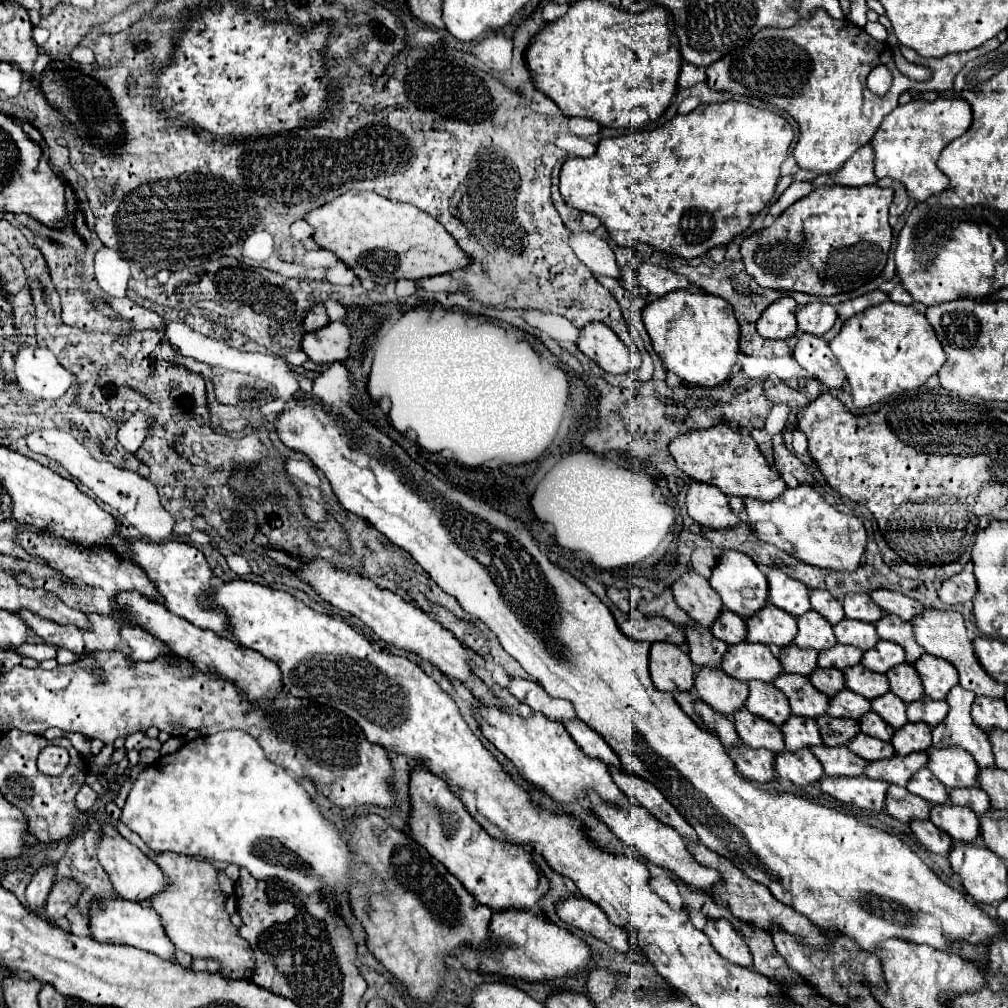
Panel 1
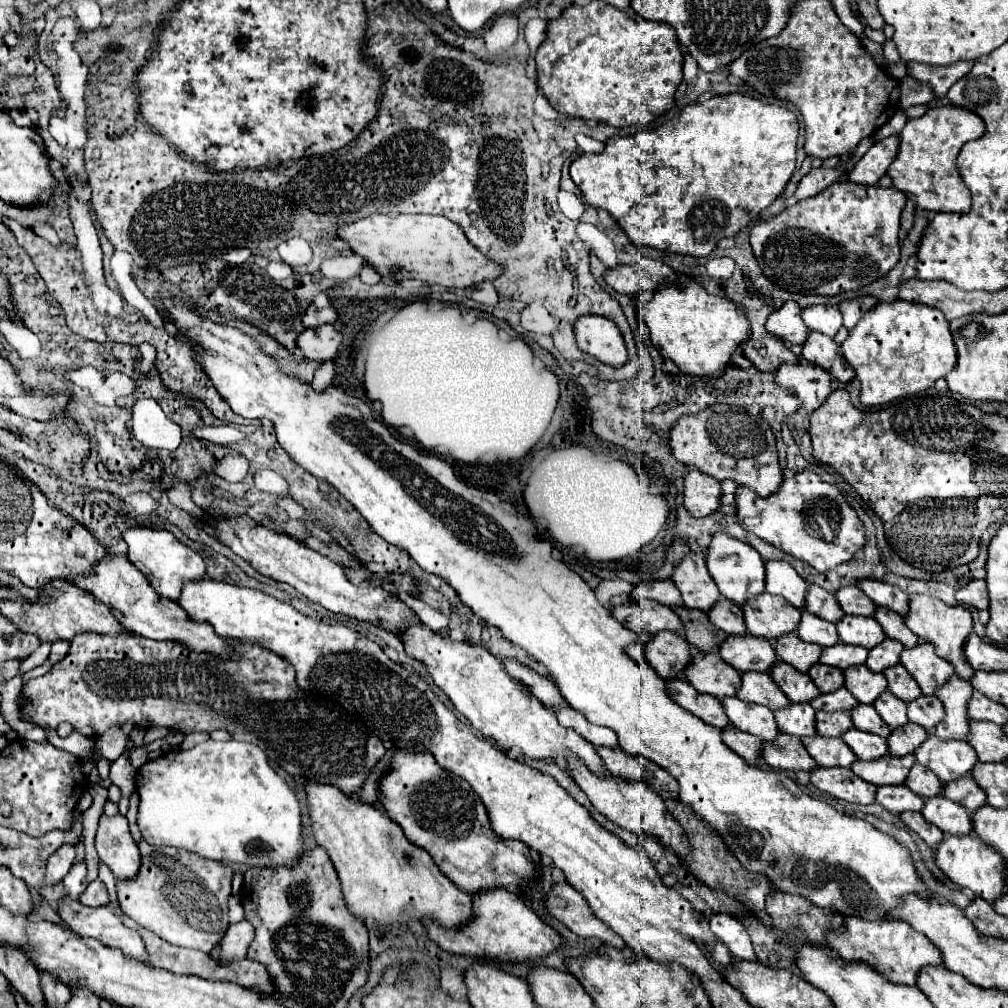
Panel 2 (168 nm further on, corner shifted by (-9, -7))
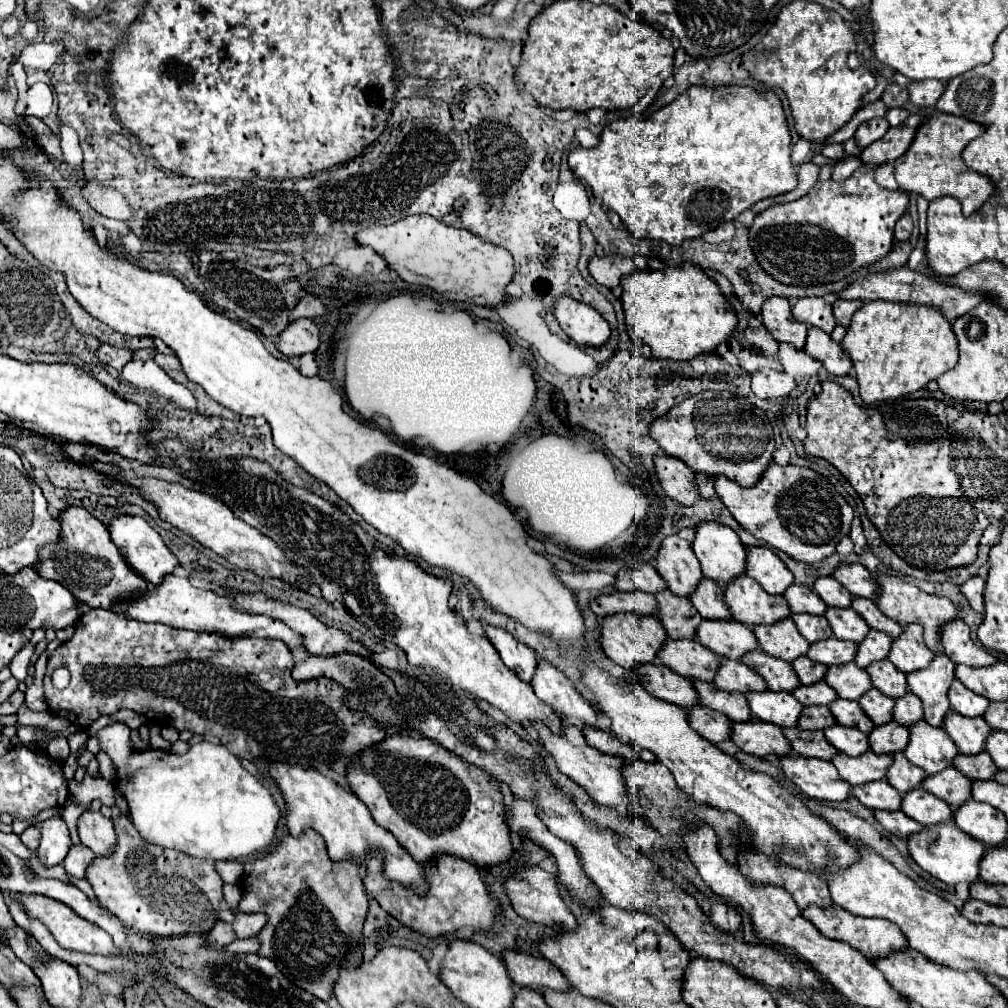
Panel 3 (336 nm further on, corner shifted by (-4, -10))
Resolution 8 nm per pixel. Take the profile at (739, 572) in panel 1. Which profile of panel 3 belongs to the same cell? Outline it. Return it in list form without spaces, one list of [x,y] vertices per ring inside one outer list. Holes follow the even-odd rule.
[[[700,522],[692,550],[702,566],[702,574],[720,586],[744,574],[746,548],[734,530],[720,522]]]

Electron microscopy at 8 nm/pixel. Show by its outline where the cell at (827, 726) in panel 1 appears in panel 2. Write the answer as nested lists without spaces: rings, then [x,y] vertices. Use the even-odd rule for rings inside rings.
[[[817,711],[815,713],[815,727],[817,727],[817,735],[839,737],[839,735],[847,733],[849,729],[853,729],[853,721],[851,721],[849,713]]]

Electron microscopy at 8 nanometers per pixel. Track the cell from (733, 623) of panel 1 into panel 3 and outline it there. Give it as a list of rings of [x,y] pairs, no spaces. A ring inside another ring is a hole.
[[[708,578],[700,580],[700,588],[696,588],[696,592],[692,592],[688,600],[700,612],[702,618],[710,618],[710,620],[732,618],[728,606],[724,604],[724,594],[720,584],[712,584],[712,580]]]

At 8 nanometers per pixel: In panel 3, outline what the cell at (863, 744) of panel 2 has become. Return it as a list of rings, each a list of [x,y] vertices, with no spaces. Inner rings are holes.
[[[834,724],[832,728],[824,730],[824,736],[838,752],[844,752],[848,756],[860,756],[862,752],[866,752],[870,748],[868,736],[856,728]]]

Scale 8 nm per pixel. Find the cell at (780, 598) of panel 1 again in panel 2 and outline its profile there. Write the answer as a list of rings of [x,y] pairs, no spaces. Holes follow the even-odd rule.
[[[765,561],[765,591],[785,597],[793,607],[805,609],[807,583],[787,561]]]

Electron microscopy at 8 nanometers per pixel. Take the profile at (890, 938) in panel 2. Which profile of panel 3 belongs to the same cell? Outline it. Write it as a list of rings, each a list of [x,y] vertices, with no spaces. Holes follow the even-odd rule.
[[[832,904],[830,908],[818,908],[818,906],[808,906],[808,910],[802,910],[802,916],[806,920],[810,920],[824,936],[832,938],[832,940],[840,940],[850,944],[852,948],[860,950],[866,958],[876,958],[876,956],[888,956],[894,950],[904,950],[908,948],[908,940],[904,938],[904,934],[900,932],[900,928],[888,920],[882,918],[864,918],[864,916],[856,916],[850,914],[848,910]]]

